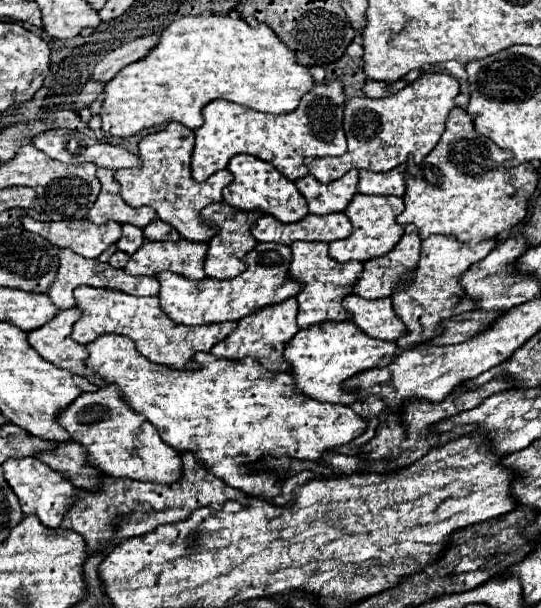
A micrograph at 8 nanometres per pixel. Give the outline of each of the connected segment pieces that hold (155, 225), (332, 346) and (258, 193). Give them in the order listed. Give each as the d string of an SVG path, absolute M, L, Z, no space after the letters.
M161 219L151 221L151 225L147 225L143 229L143 233L145 233L147 241L179 241L181 239L181 235L175 231L175 227L167 225Z
M323 321L301 329L293 337L293 341L287 343L283 357L291 363L295 385L303 395L317 401L353 405L359 399L353 389L345 387L345 381L367 369L387 367L393 361L395 353L397 345L393 341L373 339L363 333L353 321Z
M235 155L229 161L227 169L233 173L235 179L223 189L223 199L225 203L233 205L235 209L261 209L263 213L273 215L281 223L297 223L309 215L307 201L297 191L295 183L281 177L279 171L271 163L265 163L251 155Z

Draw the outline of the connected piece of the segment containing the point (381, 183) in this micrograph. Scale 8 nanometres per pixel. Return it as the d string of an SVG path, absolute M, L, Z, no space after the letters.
M405 165L387 173L359 171L359 191L367 195L399 195L405 193Z

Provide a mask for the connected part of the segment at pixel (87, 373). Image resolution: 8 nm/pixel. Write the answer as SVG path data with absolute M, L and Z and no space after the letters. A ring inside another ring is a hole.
M77 307L61 311L57 317L53 317L49 321L49 325L43 325L43 327L31 331L27 335L29 343L49 363L53 363L61 369L69 369L71 373L83 375L91 383L95 383L99 387L105 387L107 381L103 377L99 377L95 371L87 369L87 365L85 365L85 361L89 357L89 351L83 345L79 345L71 339L73 325L79 317L81 317L81 311Z

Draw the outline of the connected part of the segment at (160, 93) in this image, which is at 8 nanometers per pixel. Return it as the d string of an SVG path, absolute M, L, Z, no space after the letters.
M189 15L163 29L161 41L143 61L125 67L113 77L111 83L105 83L105 101L101 107L103 131L113 137L133 137L169 121L177 121L195 131L203 125L203 107L215 99L227 99L265 113L291 113L297 109L301 97L313 89L313 85L315 81L309 67L299 65L295 53L267 25L249 27L243 19L223 15Z

